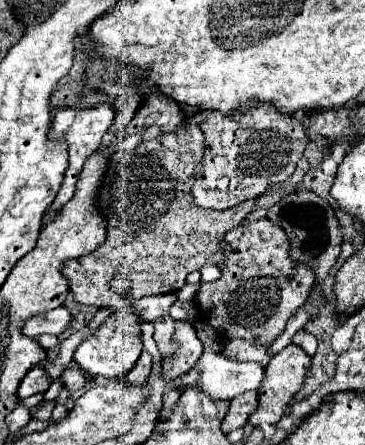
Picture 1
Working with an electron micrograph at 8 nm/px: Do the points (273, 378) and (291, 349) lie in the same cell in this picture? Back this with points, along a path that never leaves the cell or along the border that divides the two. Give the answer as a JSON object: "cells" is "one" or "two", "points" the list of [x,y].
{"cells":"one","points":[[279,363]]}

